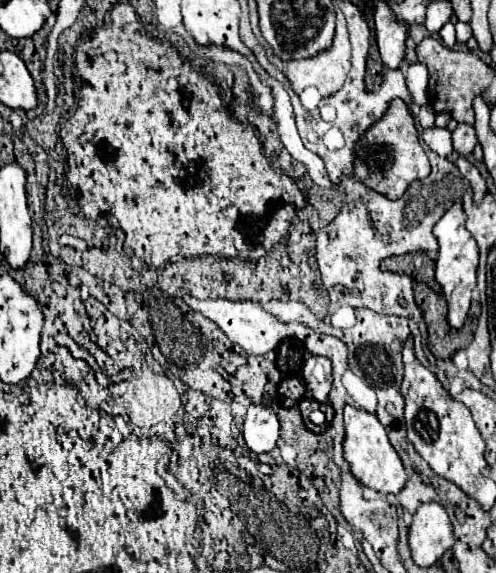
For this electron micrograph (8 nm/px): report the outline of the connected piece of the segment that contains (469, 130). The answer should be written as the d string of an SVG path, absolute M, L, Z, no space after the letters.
M458 123L458 127L452 131L452 143L454 143L456 153L470 155L472 149L476 147L476 143L478 143L474 127L468 125L468 123Z

